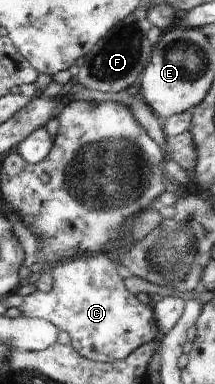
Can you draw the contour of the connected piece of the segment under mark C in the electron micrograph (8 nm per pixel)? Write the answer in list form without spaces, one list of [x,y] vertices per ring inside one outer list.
[[[105,253],[79,255],[69,261],[51,266],[47,271],[53,278],[53,287],[45,293],[36,290],[25,297],[25,302],[20,307],[22,316],[49,321],[57,327],[57,330],[68,333],[71,337],[70,345],[82,357],[97,362],[122,361],[141,345],[160,338],[154,311],[127,291],[124,287],[124,279],[117,273],[116,265],[106,257]]]

